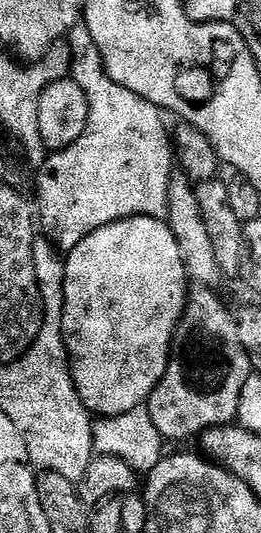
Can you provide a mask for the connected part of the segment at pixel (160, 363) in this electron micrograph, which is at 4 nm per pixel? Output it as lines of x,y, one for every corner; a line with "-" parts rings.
125,218
119,222
108,224
92,236
80,240
74,250
65,255
66,279
64,280
64,308
62,309
62,332
68,339
68,353
72,363
74,386
78,390
80,400
87,406
91,415
111,418
120,416
124,412
139,409
149,399
154,387
164,376
166,365
170,363
174,335
178,323
182,320
182,313
186,310
188,301
188,275
186,265
180,256
180,244
176,244
176,236
172,236
169,225
160,218

